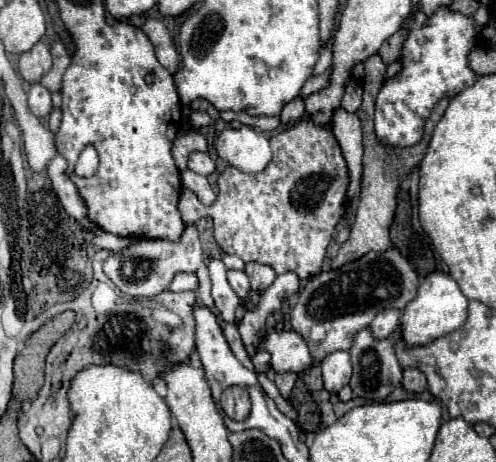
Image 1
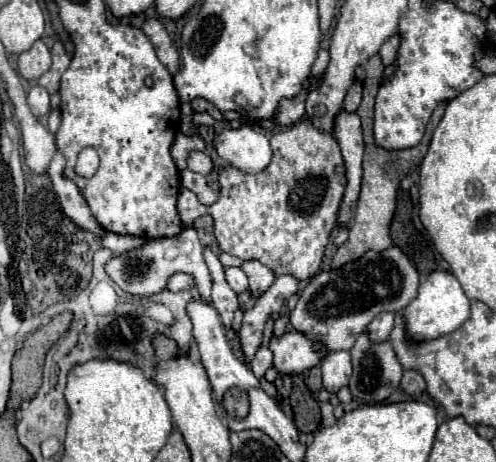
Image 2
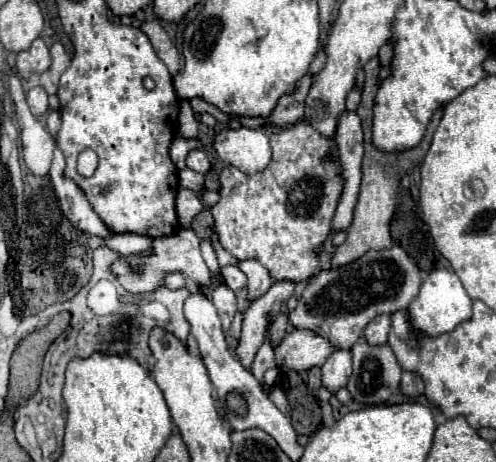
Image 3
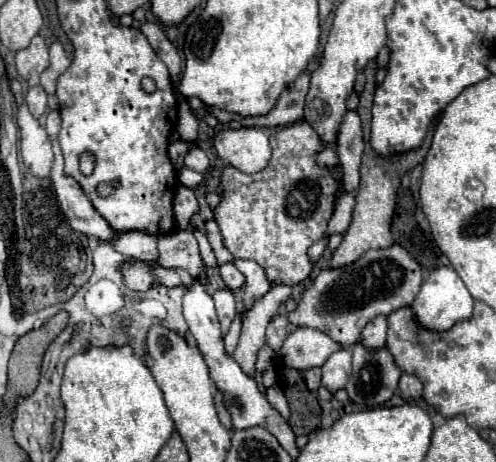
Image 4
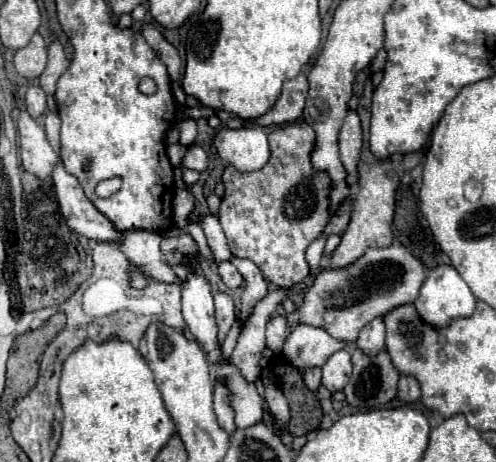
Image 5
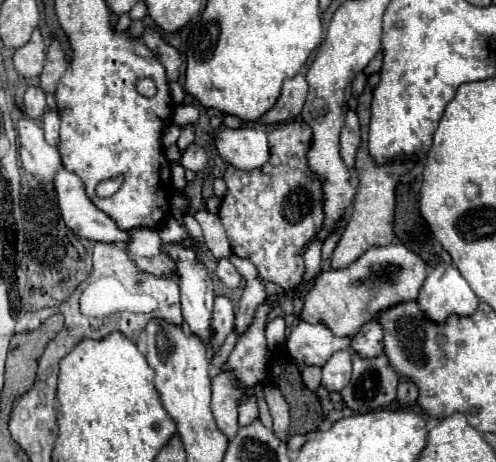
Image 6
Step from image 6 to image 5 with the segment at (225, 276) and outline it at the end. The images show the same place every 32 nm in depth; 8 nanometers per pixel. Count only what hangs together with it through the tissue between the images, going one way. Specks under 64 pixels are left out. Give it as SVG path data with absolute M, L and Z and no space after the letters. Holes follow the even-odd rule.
M222 262L222 264L218 264L218 272L220 272L222 282L224 282L228 288L238 288L238 286L244 282L242 274L232 266L232 262Z

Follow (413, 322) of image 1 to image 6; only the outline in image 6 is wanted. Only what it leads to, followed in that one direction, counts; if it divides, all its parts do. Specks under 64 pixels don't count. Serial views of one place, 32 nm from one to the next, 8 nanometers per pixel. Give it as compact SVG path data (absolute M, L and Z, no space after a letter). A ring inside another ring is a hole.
M438 264L428 274L416 302L434 324L444 324L448 316L470 316L478 306L476 294L452 264Z

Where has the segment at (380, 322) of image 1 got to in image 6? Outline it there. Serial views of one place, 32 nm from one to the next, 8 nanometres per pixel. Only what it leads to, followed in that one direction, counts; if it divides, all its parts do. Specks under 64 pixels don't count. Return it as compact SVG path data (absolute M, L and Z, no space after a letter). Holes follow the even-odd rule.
M372 320L368 324L364 324L360 328L360 332L352 338L352 350L358 352L360 356L364 358L374 358L374 356L380 356L382 350L384 350L384 344L382 344L382 338L384 338L384 328L378 320Z

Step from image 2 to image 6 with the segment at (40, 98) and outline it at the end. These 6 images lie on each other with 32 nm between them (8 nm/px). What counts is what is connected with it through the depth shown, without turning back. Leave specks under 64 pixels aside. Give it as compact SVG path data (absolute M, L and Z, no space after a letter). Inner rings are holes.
M28 86L26 94L24 94L24 112L36 120L46 112L46 94L42 88L38 86Z

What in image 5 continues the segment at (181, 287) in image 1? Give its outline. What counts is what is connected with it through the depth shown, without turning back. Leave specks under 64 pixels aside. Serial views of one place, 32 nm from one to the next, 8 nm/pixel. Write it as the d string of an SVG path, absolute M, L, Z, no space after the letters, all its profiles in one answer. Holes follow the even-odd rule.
M128 230L118 242L120 250L140 266L154 280L164 280L166 284L176 284L178 276L172 266L168 266L160 254L160 236L148 230Z

